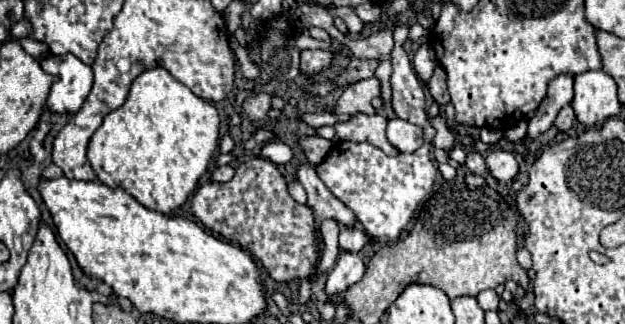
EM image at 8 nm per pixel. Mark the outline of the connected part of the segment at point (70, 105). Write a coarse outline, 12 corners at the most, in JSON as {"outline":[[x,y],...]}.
{"outline":[[73,54],[41,60],[59,76],[47,108],[77,112],[93,88],[91,66]]}

